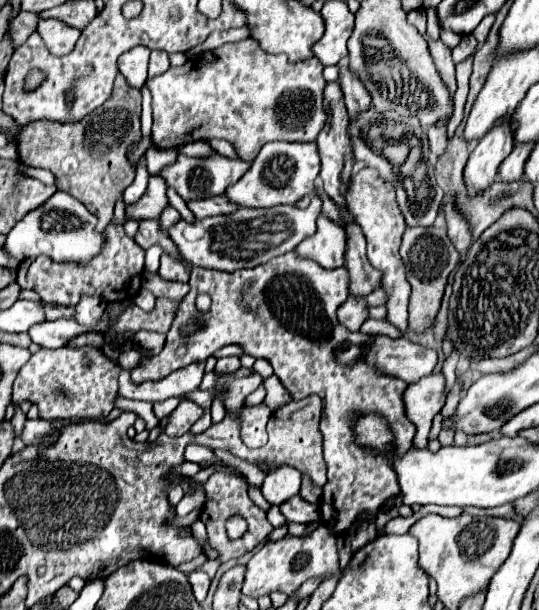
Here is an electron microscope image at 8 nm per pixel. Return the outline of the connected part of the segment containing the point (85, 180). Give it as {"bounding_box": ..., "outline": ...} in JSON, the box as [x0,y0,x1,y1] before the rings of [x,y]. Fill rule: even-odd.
{"bounding_box":[16,76,140,228],"outline":[[[116,76],[110,98],[92,114],[78,122],[40,120],[18,128],[16,146],[20,160],[32,168],[50,170],[56,176],[58,190],[80,200],[96,218],[96,228],[106,228],[112,220],[114,202],[134,180],[134,168],[126,158],[128,146],[140,140],[140,104],[138,90],[124,84],[124,76]]]}

